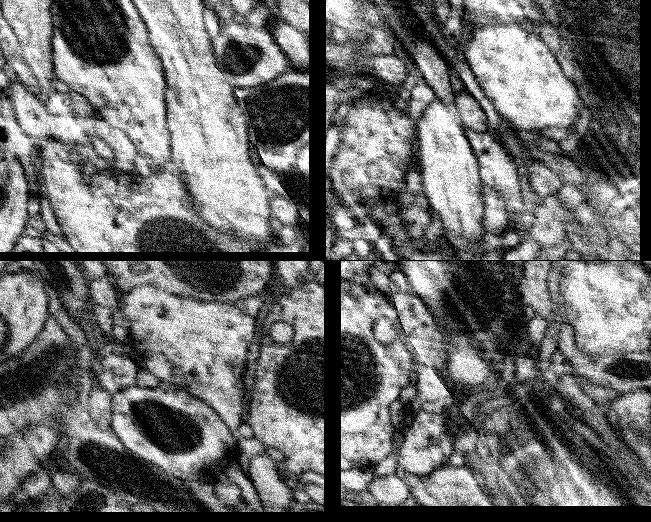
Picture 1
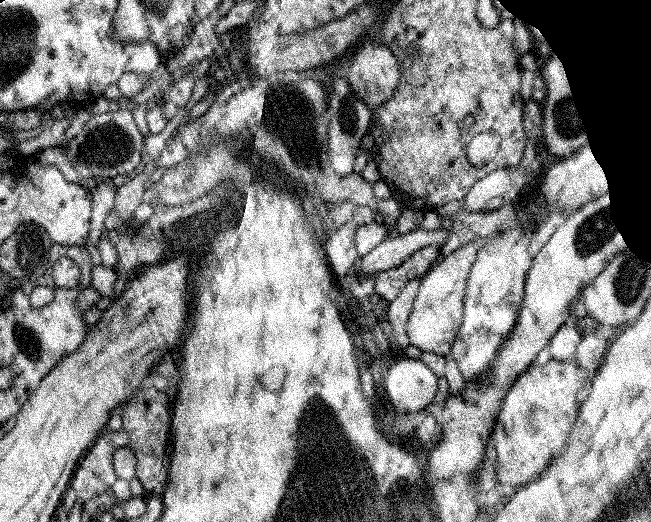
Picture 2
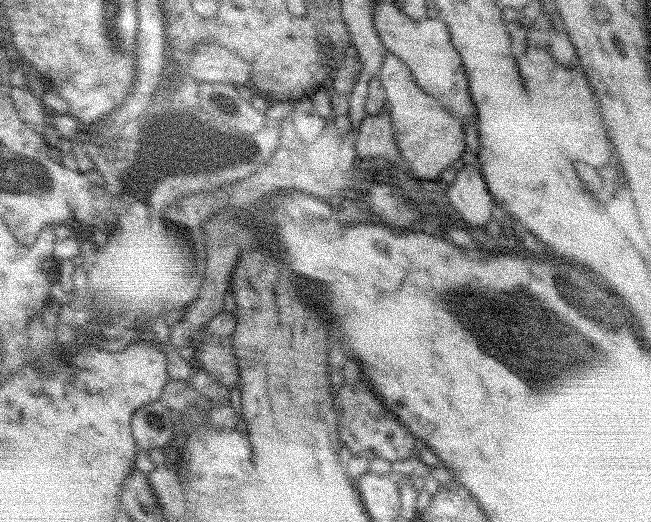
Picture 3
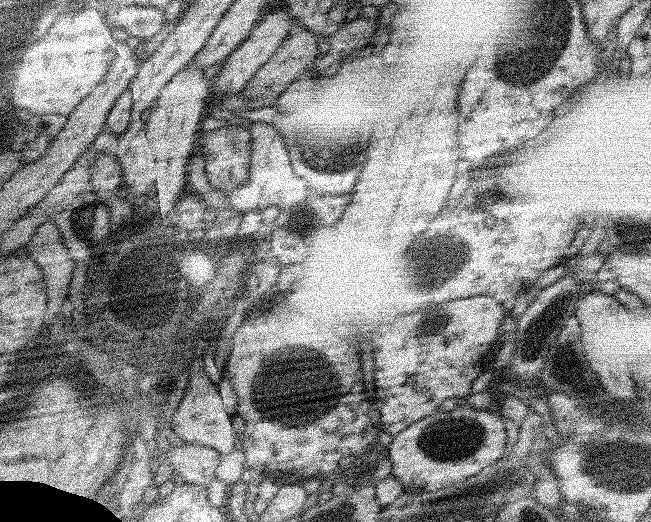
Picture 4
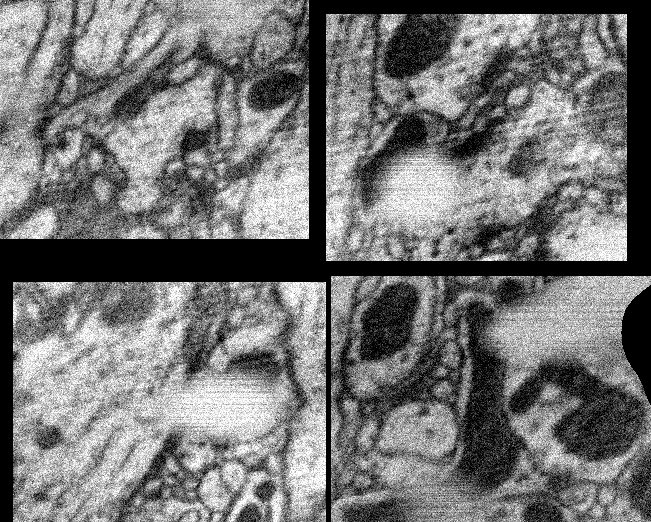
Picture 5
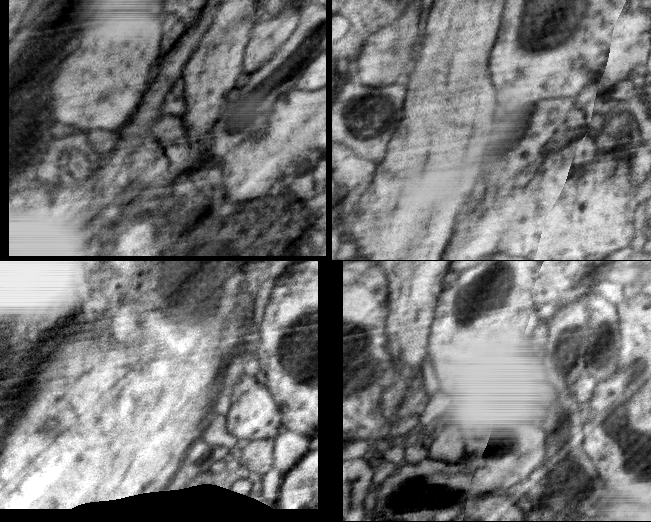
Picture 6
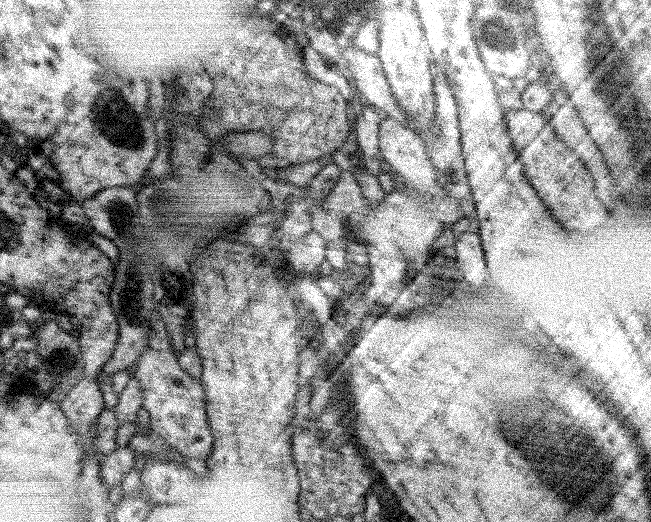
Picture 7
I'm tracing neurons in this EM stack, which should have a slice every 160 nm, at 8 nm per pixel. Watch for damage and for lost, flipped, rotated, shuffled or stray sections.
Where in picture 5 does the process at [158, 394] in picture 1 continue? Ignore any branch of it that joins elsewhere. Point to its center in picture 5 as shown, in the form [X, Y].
[428, 428]

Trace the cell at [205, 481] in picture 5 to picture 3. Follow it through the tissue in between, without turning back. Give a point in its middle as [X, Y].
[381, 494]

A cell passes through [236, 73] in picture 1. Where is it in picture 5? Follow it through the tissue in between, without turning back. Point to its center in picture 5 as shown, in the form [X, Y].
[273, 42]

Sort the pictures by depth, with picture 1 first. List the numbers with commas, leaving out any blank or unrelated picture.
1, 4, 6, 5, 7, 3, 2

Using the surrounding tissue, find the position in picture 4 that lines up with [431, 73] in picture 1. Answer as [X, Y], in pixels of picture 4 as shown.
[181, 90]

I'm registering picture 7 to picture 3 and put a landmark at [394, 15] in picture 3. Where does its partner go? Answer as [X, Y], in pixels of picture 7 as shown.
[394, 88]

